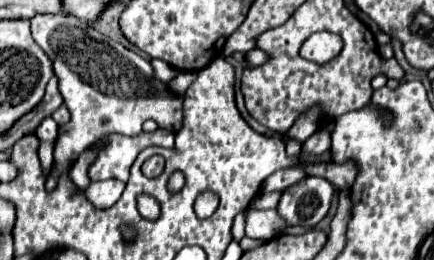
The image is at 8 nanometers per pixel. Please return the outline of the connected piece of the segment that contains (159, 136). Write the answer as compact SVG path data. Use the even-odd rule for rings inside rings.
M156 129L154 133L140 133L136 137L126 135L108 135L106 147L100 149L98 159L92 163L88 175L92 181L104 181L104 179L120 179L128 181L130 167L138 153L150 145L160 147L174 147L174 133Z

